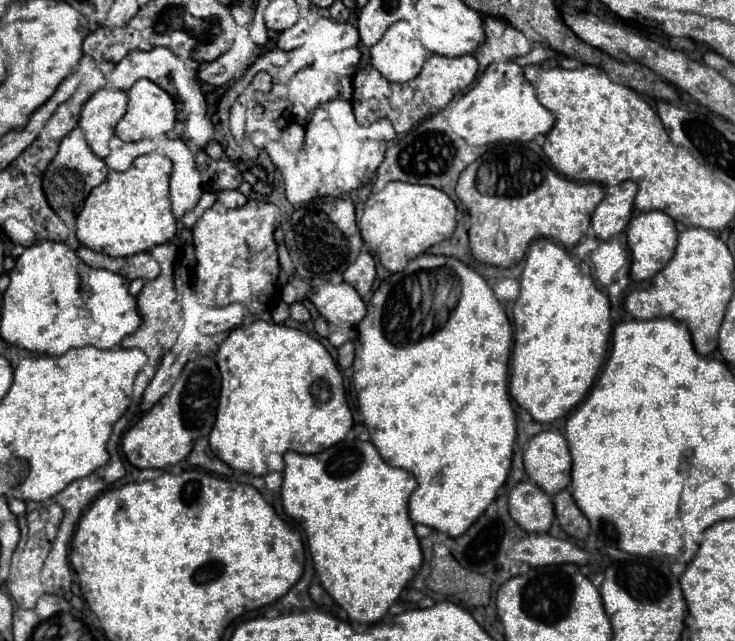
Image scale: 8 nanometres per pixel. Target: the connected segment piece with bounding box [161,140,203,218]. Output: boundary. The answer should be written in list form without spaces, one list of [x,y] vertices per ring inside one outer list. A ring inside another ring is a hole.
[[[177,140],[171,146],[161,146],[161,152],[169,156],[169,160],[173,162],[169,194],[171,194],[173,214],[181,218],[185,212],[195,208],[195,204],[203,194],[201,172],[197,168],[195,154],[189,150],[185,140]]]

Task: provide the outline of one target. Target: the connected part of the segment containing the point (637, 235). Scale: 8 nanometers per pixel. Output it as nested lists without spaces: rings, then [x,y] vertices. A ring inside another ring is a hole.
[[[661,210],[639,212],[627,224],[627,244],[631,250],[631,278],[641,282],[653,278],[673,256],[677,246],[677,230],[671,216]]]

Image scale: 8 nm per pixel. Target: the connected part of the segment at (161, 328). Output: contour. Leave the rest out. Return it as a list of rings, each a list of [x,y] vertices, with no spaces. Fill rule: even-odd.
[[[165,242],[165,244],[159,244],[151,250],[153,258],[161,264],[161,274],[155,278],[155,280],[149,280],[145,282],[143,290],[139,292],[137,296],[137,312],[141,316],[141,328],[137,328],[137,332],[129,334],[119,346],[133,346],[133,348],[139,348],[147,354],[149,358],[149,364],[145,366],[143,372],[139,372],[137,380],[135,380],[133,391],[133,403],[137,404],[139,398],[143,396],[147,384],[149,384],[149,366],[151,368],[157,368],[159,366],[159,358],[175,344],[181,328],[183,328],[183,314],[181,314],[181,302],[177,300],[177,288],[175,288],[175,282],[173,282],[173,260],[175,260],[175,252],[177,252],[177,246],[173,242]]]

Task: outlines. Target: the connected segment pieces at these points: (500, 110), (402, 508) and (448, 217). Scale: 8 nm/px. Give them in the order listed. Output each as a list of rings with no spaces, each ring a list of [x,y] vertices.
[[[495,62],[483,72],[481,80],[451,106],[449,126],[457,136],[473,146],[497,140],[529,142],[553,128],[553,114],[537,100],[537,90],[523,76],[523,68],[519,64]]]
[[[343,440],[319,454],[285,452],[285,460],[287,474],[283,470],[281,486],[283,510],[291,518],[299,520],[307,534],[309,552],[321,586],[347,612],[351,621],[362,624],[379,622],[423,562],[420,540],[415,536],[413,522],[407,514],[407,500],[417,486],[415,476],[403,468],[385,464],[371,442],[357,440]]]
[[[395,180],[365,202],[365,212],[359,224],[365,244],[377,252],[381,264],[389,272],[401,272],[409,260],[453,236],[457,228],[457,208],[439,188]]]

